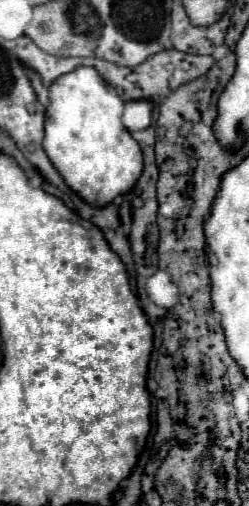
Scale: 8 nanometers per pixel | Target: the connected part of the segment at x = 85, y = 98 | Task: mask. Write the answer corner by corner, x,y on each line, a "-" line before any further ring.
77,66
49,86
43,148
71,190
87,202
111,202
135,186
143,170
139,144
121,122
123,100
93,66

